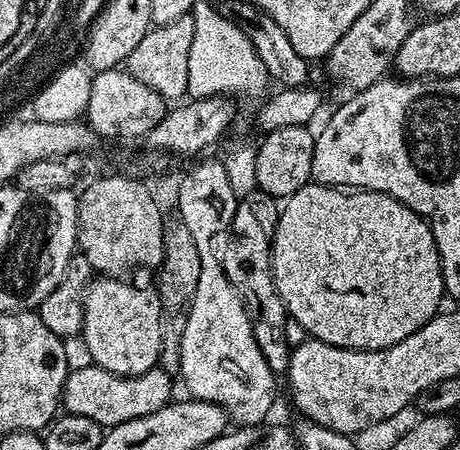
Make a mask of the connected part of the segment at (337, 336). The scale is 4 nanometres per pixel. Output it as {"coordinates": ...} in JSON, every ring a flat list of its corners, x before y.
{"coordinates":[[308,182,282,201,279,220,275,223,275,235,271,237,271,278,273,287,281,298,283,307,290,319,304,328,308,337,332,344,338,348,374,350,388,348,413,334,421,325,440,311,439,299,444,299,443,271,439,265,439,251,431,233,431,226,418,216,412,208,405,206,397,198,384,192,366,190,344,191,338,186,328,186]]}

